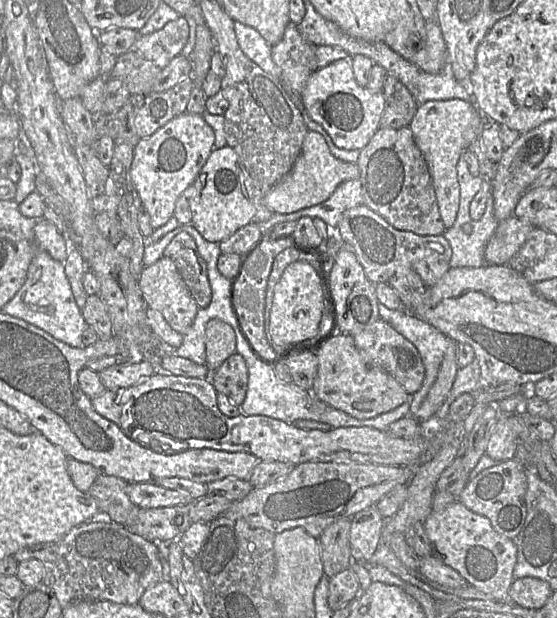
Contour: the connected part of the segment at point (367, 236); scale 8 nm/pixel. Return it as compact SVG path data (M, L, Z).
M364 204L346 210L335 230L344 245L353 250L373 285L387 283L399 268L408 267L420 276L428 289L450 268L452 250L442 234L417 235L410 231L400 231Z

